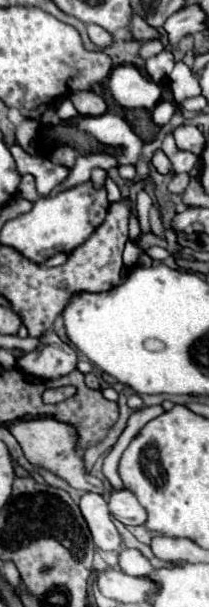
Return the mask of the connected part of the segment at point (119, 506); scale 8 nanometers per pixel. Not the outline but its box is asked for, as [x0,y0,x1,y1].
[108,490,146,526]

